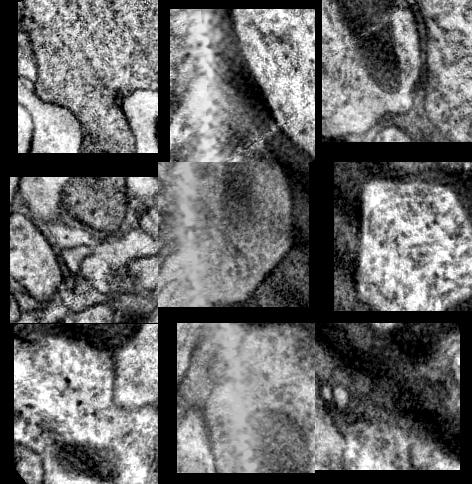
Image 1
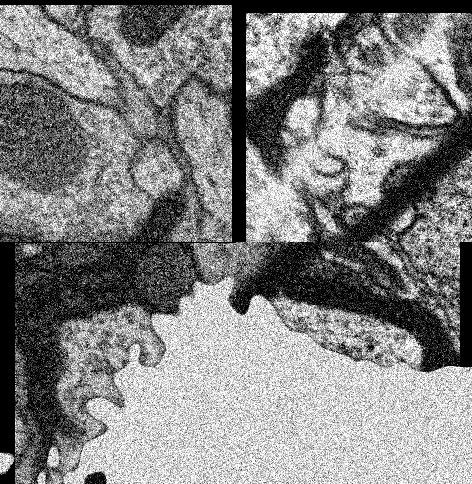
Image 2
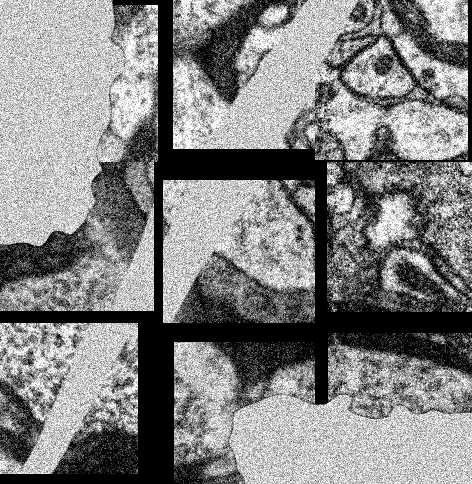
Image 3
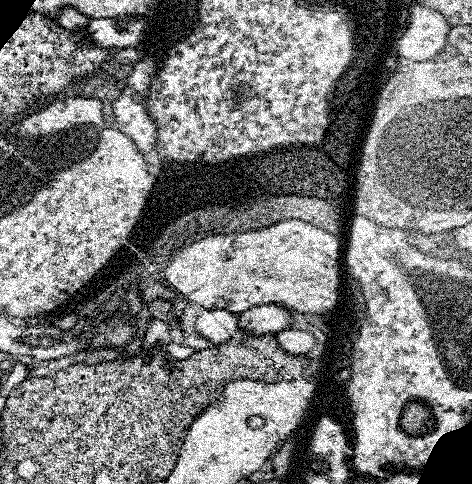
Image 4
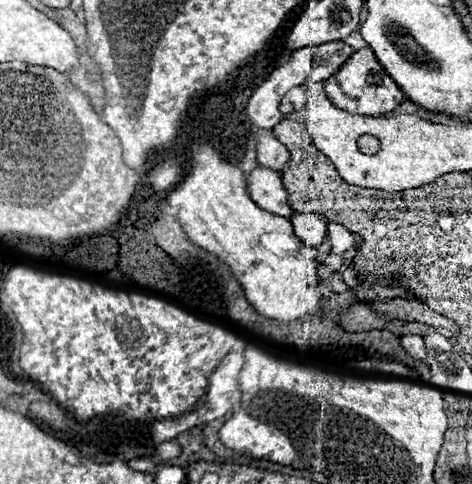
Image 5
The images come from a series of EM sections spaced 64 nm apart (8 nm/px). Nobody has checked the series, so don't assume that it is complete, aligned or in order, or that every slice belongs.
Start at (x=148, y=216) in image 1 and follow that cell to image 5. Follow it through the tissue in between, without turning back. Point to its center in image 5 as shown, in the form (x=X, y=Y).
(x=265, y=186)

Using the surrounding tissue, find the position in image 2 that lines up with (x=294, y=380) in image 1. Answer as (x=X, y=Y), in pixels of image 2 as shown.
(x=84, y=207)

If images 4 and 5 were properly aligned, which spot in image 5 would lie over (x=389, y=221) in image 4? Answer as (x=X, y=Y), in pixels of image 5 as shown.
(x=108, y=136)

